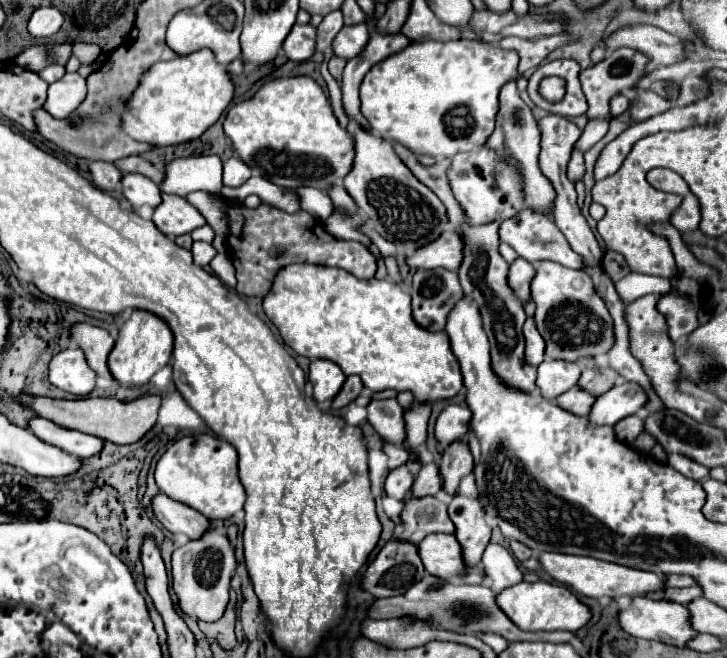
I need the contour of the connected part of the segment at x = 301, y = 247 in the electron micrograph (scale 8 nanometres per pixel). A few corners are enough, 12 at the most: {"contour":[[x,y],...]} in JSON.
{"contour":[[233,202],[237,292],[263,296],[283,266],[373,278],[367,246],[333,238],[305,210]]}

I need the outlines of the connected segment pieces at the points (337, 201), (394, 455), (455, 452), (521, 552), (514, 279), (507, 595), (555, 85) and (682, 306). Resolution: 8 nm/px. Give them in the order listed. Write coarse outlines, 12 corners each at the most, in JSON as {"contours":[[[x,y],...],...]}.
{"contours":[[[333,186],[327,194],[335,208],[357,210],[343,186]],[[383,446],[389,470],[403,466],[407,454],[401,446]],[[467,442],[445,446],[439,468],[443,490],[453,496],[473,470]],[[511,540],[509,550],[515,560],[531,558],[531,550],[517,540]],[[517,258],[509,268],[509,286],[521,302],[531,296],[535,266]],[[519,582],[495,596],[521,630],[577,632],[591,612],[565,586]],[[559,77],[544,78],[539,93],[548,102],[560,101],[566,82]],[[671,292],[657,300],[673,342],[699,326],[695,304]]]}

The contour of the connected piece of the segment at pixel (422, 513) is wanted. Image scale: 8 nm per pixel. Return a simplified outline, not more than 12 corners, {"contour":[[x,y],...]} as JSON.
{"contour":[[409,496],[397,540],[455,532],[447,504],[435,496]]}

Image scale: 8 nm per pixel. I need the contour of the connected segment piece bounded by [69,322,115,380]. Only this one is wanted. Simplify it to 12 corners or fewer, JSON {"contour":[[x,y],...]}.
{"contour":[[99,326],[69,332],[95,374],[111,380],[107,356],[115,340]]}

